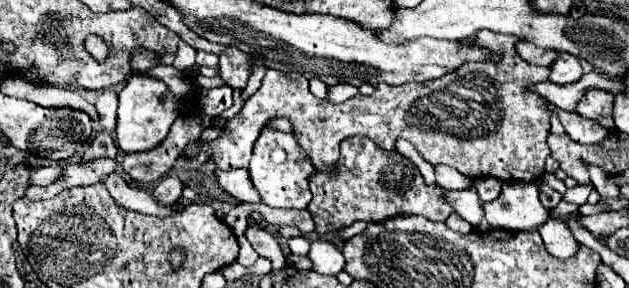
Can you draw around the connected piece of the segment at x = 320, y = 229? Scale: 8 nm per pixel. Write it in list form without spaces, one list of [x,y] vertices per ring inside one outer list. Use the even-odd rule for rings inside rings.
[[[351,136],[341,142],[341,158],[335,174],[315,172],[311,178],[313,200],[309,212],[315,220],[315,232],[323,236],[329,230],[351,226],[357,220],[383,222],[399,214],[421,214],[433,222],[445,222],[451,206],[443,200],[441,186],[427,186],[417,166],[399,152],[387,152],[365,136]]]

